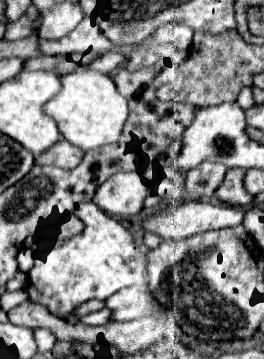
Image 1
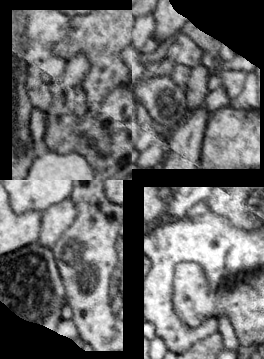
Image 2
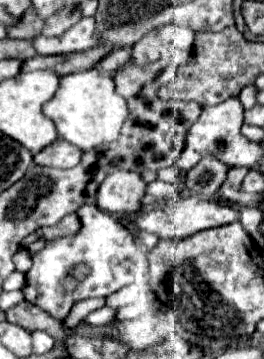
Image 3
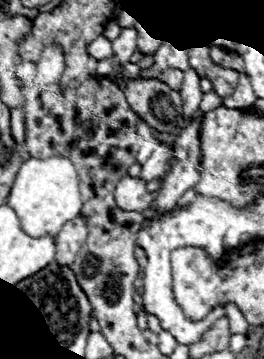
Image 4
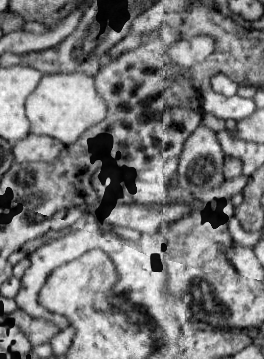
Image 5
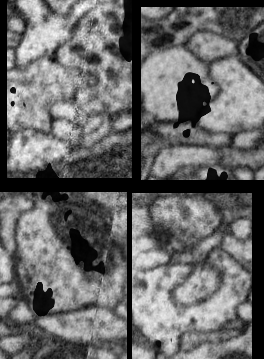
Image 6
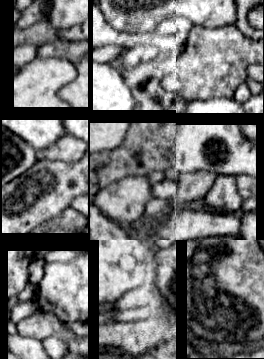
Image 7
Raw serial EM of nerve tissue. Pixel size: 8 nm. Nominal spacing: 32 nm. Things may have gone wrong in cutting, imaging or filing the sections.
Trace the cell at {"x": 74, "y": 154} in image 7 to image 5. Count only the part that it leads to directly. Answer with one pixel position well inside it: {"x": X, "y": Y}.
{"x": 36, "y": 148}

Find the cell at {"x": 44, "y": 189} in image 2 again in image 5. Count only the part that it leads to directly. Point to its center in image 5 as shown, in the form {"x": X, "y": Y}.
{"x": 63, "y": 106}

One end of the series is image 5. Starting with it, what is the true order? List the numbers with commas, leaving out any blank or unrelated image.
5, 4, 2, 6, 3, 1, 7

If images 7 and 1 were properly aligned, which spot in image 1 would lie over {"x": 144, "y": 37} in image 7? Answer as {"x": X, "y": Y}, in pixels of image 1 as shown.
{"x": 140, "y": 47}

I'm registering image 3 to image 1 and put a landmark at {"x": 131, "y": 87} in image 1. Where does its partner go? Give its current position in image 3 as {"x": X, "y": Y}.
{"x": 131, "y": 87}

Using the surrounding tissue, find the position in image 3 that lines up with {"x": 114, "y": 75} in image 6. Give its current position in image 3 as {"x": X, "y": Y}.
{"x": 142, "y": 99}

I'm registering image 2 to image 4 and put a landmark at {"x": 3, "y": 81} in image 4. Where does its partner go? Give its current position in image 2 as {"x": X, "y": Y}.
{"x": 29, "y": 75}

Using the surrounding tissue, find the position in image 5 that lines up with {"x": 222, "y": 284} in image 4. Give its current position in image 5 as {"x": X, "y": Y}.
{"x": 90, "y": 310}

